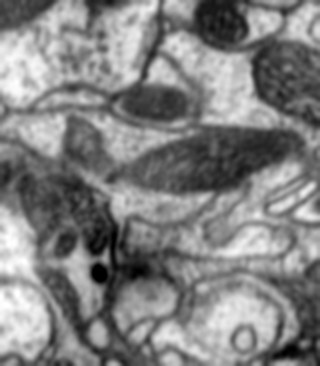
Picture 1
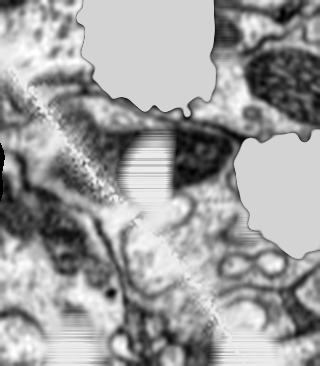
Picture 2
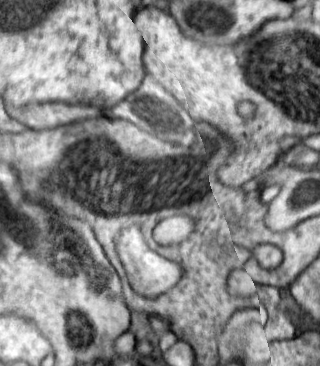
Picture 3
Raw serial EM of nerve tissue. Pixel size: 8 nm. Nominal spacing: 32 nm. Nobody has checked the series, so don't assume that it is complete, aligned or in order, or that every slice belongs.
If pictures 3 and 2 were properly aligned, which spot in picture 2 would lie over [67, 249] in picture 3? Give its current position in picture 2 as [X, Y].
[67, 243]

